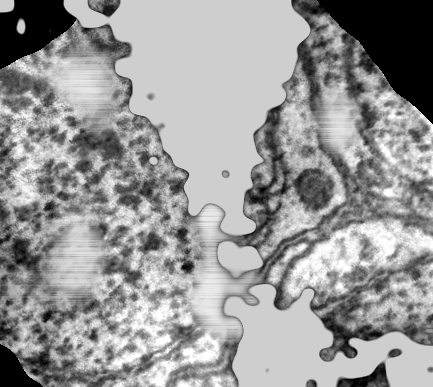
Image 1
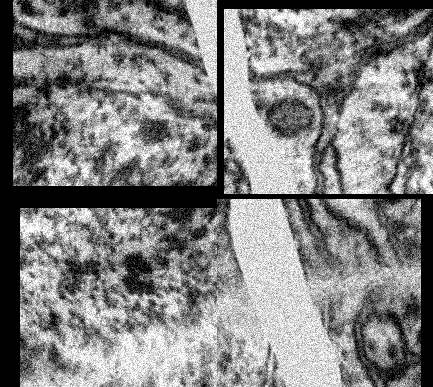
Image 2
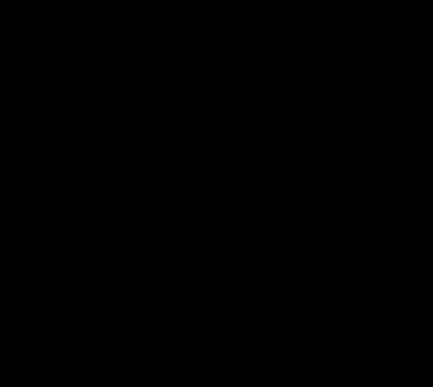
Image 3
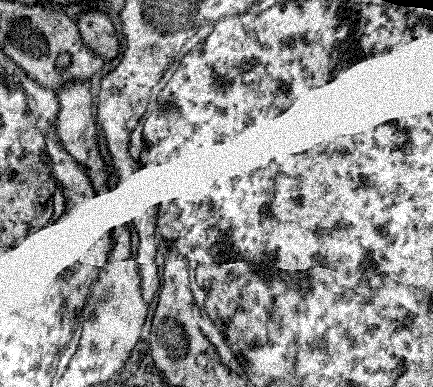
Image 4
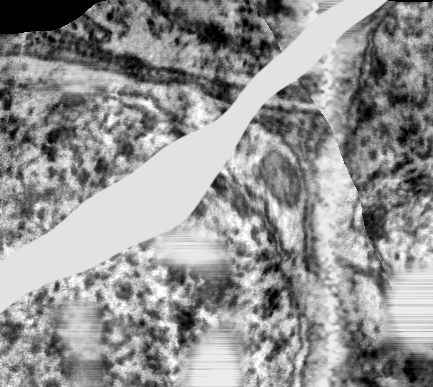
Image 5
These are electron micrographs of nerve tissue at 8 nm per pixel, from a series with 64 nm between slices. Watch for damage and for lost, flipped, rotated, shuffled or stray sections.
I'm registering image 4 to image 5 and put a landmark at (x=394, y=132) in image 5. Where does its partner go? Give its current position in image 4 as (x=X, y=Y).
(x=54, y=291)

